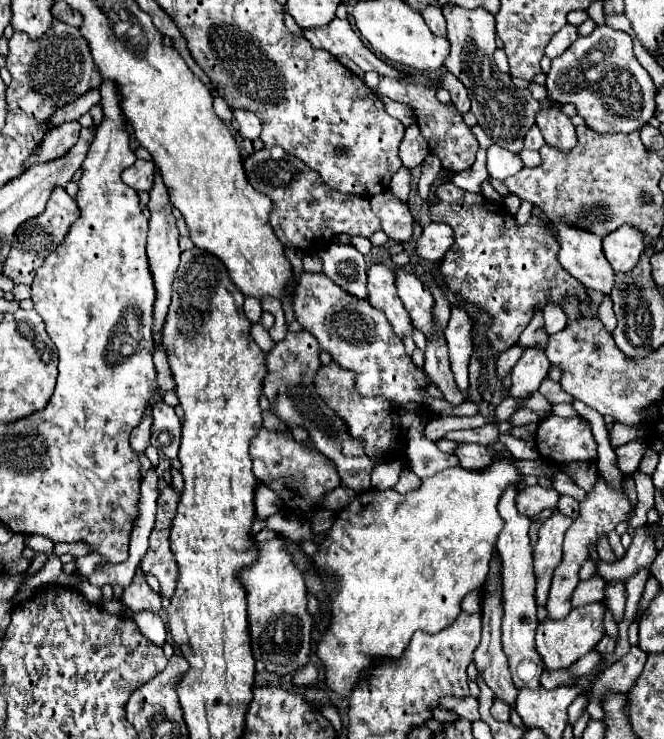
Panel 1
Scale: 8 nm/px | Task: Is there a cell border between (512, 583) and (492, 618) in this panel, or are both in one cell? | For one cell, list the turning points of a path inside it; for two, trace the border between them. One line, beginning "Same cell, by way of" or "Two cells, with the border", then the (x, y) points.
Two cells, with the border (498, 559), (502, 568), (502, 607), (504, 610), (501, 636), (502, 649), (509, 663), (510, 677), (512, 677), (513, 684), (518, 689)

